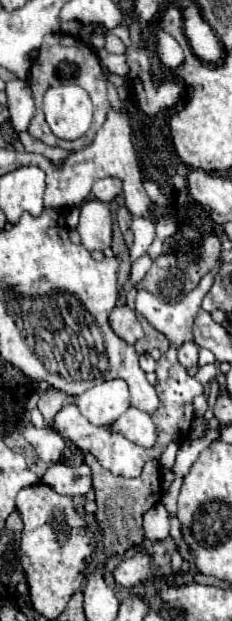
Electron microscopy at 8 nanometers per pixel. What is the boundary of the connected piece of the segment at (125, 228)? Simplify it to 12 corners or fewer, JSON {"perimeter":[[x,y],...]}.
{"perimeter":[[125,206],[117,210],[117,222],[127,246],[133,244],[131,214]]}

